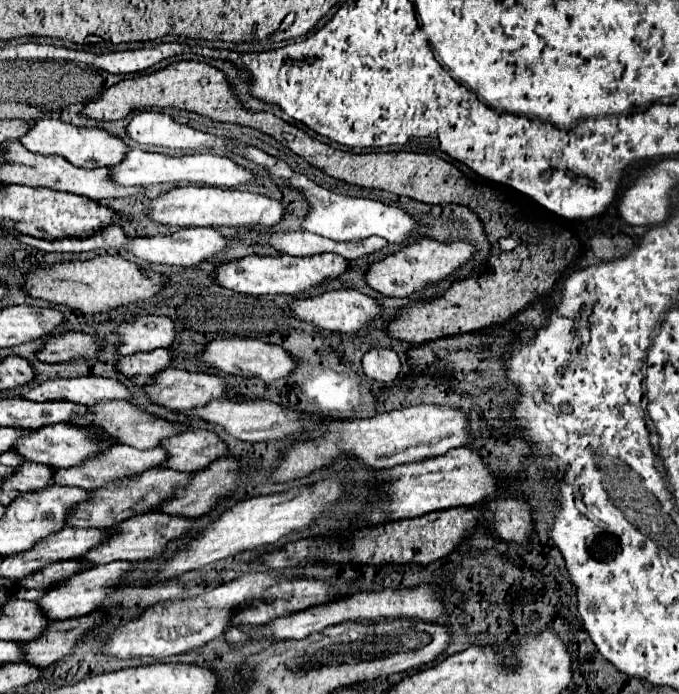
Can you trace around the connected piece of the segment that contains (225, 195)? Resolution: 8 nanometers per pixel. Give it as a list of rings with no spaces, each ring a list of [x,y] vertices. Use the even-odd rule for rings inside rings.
[[[178,186],[170,192],[158,196],[150,204],[150,218],[164,226],[190,228],[190,226],[276,226],[286,218],[286,206],[282,200],[274,200],[264,194],[254,194],[248,190],[212,188],[212,186]]]

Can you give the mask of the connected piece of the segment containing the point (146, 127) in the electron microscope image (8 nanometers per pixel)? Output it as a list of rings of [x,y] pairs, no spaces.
[[[146,110],[132,118],[128,134],[140,144],[186,148],[186,124],[174,122],[166,112]]]

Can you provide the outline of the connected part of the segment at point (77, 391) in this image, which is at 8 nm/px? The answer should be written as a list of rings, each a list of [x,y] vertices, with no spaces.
[[[82,376],[82,378],[70,378],[70,380],[48,380],[24,392],[24,398],[34,402],[68,400],[68,402],[76,402],[84,406],[94,406],[106,400],[132,400],[132,394],[120,380],[110,380],[100,376]]]

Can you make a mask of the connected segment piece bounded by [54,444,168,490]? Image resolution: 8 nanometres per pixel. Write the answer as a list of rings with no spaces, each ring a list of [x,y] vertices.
[[[116,444],[108,452],[92,456],[90,460],[82,462],[80,466],[66,468],[66,470],[56,468],[54,470],[54,484],[60,484],[60,486],[80,486],[80,488],[86,488],[86,490],[100,488],[102,484],[120,484],[124,478],[128,478],[128,476],[140,476],[146,470],[162,466],[166,460],[168,460],[168,452],[164,448],[138,450],[138,448],[132,448],[132,446]]]

